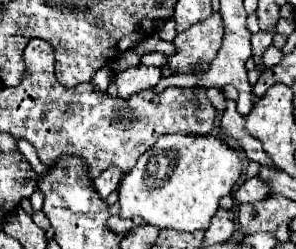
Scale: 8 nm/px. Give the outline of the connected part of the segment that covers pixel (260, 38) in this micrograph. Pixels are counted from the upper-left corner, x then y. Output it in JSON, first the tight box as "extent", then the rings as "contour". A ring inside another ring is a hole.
{"extent":[252,31,276,71],"contour":[[[258,31],[258,33],[254,33],[252,35],[252,51],[254,51],[254,59],[256,59],[256,67],[260,69],[260,71],[264,71],[264,67],[262,67],[262,63],[260,63],[260,53],[262,51],[266,51],[270,45],[272,45],[272,37],[276,35],[276,31]]]}

